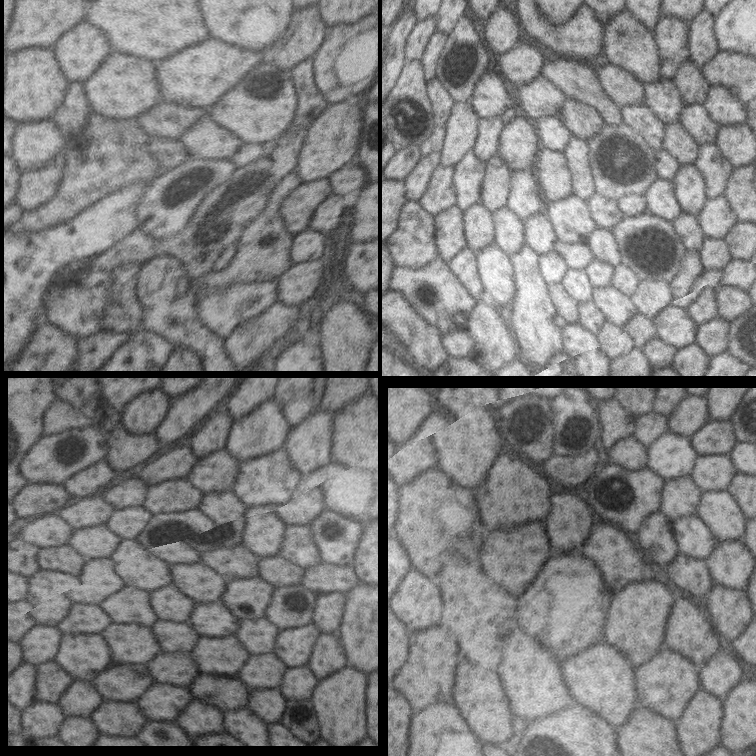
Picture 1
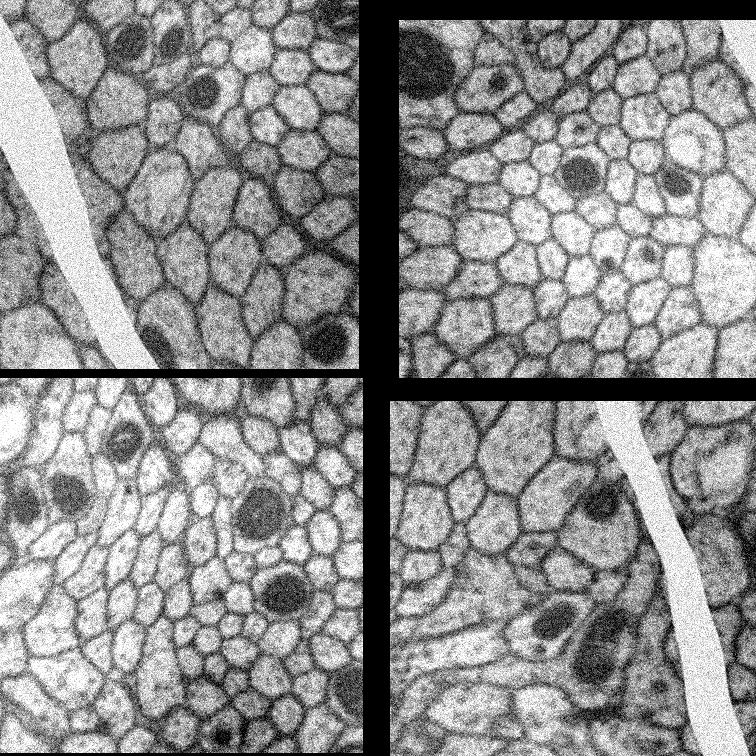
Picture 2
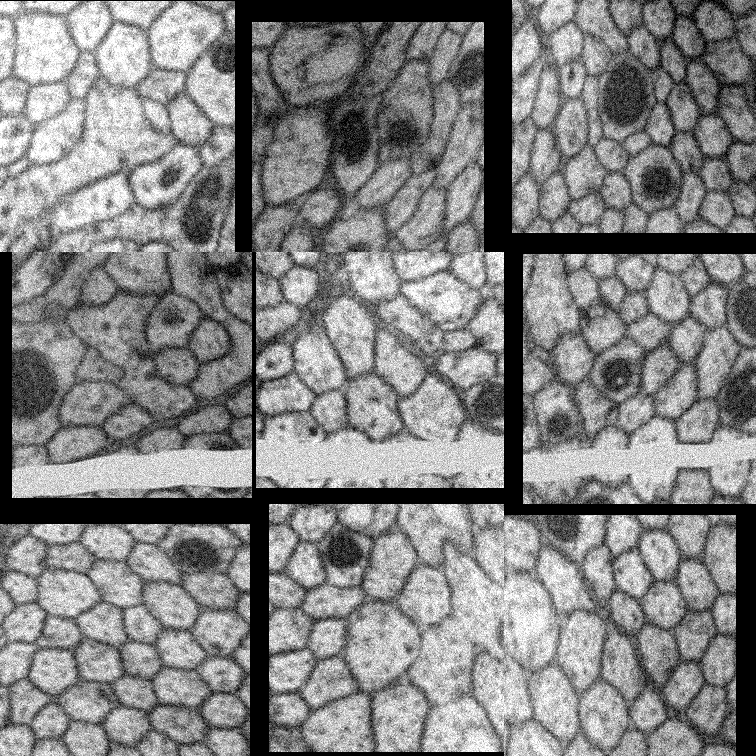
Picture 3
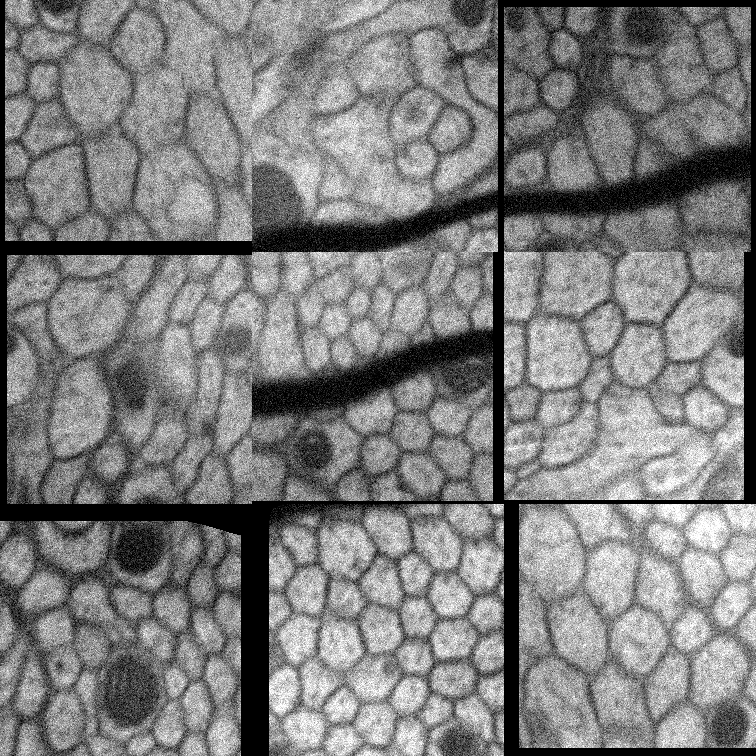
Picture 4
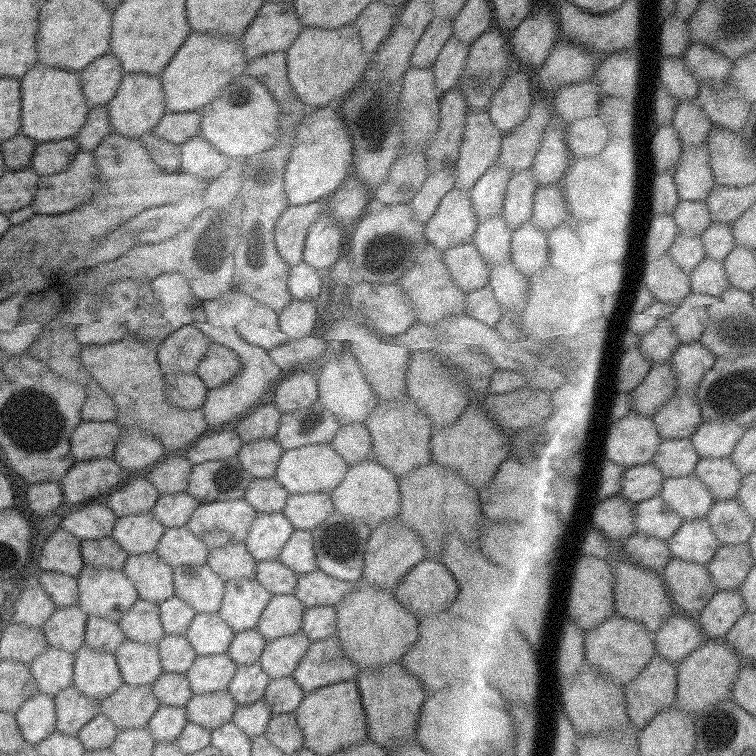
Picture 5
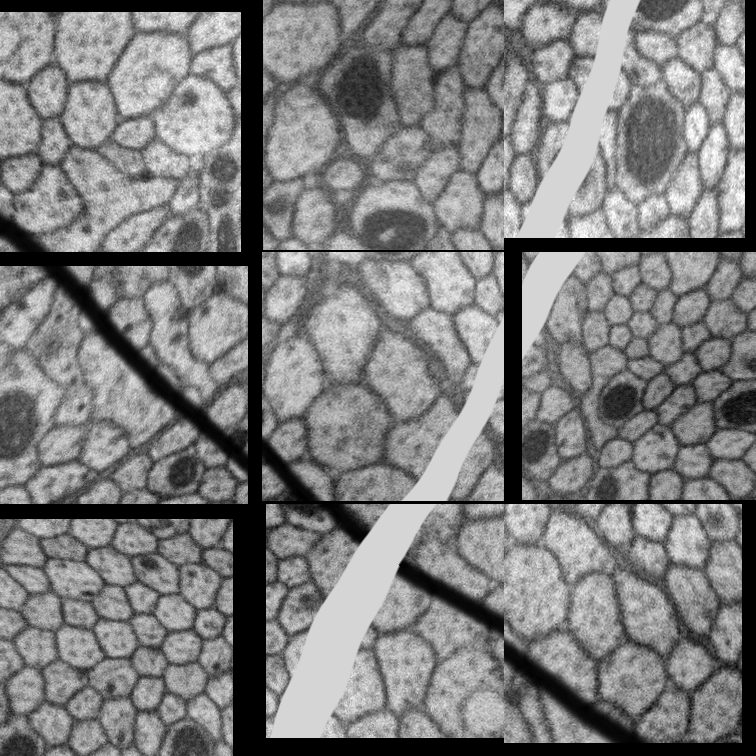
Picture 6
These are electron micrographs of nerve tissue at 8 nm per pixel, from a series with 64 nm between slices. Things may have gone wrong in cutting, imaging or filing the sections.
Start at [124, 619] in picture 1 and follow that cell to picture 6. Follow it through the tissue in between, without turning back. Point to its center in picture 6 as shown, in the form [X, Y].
[115, 605]

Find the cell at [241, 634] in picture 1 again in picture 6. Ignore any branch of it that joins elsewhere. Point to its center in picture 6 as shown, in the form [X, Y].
[211, 621]

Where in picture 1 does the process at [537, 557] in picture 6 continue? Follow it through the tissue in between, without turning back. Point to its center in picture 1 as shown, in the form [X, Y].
[565, 605]

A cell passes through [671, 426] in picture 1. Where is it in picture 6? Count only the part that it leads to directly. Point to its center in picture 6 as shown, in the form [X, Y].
[682, 400]

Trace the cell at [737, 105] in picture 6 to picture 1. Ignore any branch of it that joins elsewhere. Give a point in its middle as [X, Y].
[713, 167]

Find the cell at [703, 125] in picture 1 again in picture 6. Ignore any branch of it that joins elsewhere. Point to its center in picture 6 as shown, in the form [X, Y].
[727, 59]

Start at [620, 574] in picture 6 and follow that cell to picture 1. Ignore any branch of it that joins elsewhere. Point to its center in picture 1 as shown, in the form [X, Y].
[687, 633]

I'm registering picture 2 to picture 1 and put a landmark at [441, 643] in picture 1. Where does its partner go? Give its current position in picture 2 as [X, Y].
[22, 253]

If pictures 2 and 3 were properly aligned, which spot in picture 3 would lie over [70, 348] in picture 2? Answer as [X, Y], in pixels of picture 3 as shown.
[493, 747]

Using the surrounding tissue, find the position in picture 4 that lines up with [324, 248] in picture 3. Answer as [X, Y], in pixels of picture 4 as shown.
[608, 14]

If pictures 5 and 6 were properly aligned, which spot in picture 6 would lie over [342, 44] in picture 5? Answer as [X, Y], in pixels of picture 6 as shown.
[318, 21]

